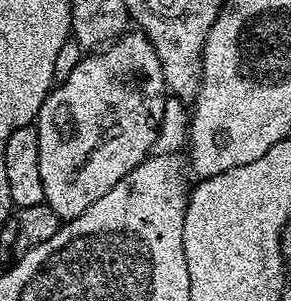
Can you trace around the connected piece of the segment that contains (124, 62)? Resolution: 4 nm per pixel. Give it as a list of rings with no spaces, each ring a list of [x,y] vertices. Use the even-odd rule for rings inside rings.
[[[126,32],[116,42],[110,42],[100,52],[93,52],[82,57],[81,62],[75,65],[75,70],[65,80],[56,83],[50,90],[35,119],[37,135],[39,136],[39,176],[43,176],[43,192],[45,193],[44,205],[50,206],[57,213],[58,218],[68,220],[78,218],[80,214],[87,212],[87,208],[91,208],[91,204],[95,204],[95,200],[99,200],[99,196],[107,196],[107,192],[111,192],[111,188],[115,188],[115,184],[119,184],[119,180],[123,180],[123,176],[127,176],[127,172],[131,172],[139,163],[150,157],[156,144],[157,129],[160,127],[160,121],[163,120],[166,97],[167,87],[163,68],[159,64],[159,56],[155,52],[155,48],[149,43],[149,37],[146,34]]]

